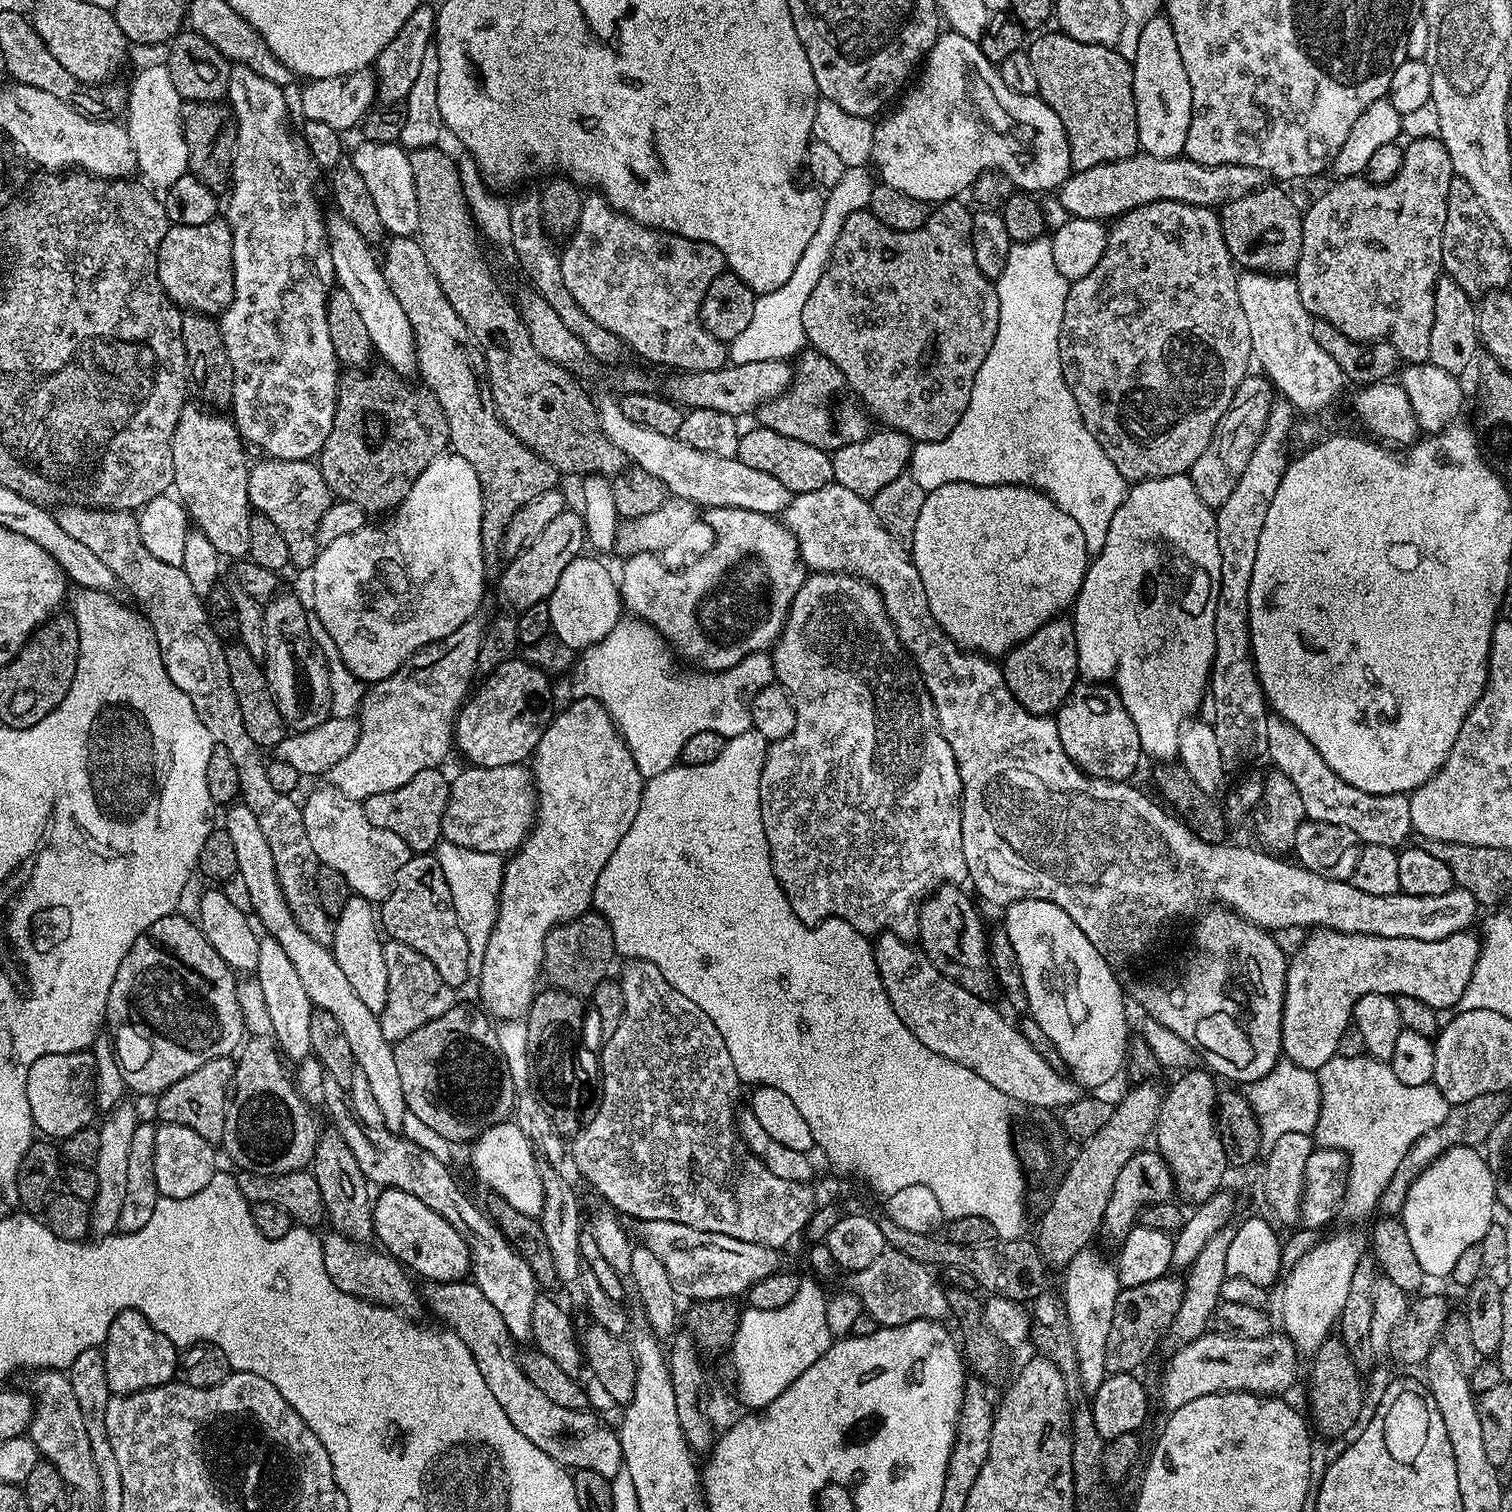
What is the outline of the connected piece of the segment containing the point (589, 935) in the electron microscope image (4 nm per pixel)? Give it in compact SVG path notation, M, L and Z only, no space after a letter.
M589 910L574 918L569 924L560 924L552 928L544 943L543 975L548 976L547 983L554 988L561 988L581 998L591 997L598 982L608 975L612 956L617 955L614 938L606 918L595 910Z

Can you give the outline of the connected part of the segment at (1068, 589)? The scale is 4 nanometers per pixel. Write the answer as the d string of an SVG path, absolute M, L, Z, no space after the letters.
M954 482L938 486L938 490L927 493L924 497L922 514L918 514L918 526L914 526L910 544L910 559L918 570L918 578L922 578L922 590L926 590L926 602L930 602L930 614L934 614L936 625L961 648L989 658L1003 657L1016 644L1030 638L1030 634L1037 632L1047 620L1057 619L1063 613L1060 612L1063 608L1071 609L1090 563L1086 538L1078 522L1074 522L1074 518L1063 512L1046 493L1038 492L1031 486L1018 484L1000 484L997 488L983 488L977 484Z

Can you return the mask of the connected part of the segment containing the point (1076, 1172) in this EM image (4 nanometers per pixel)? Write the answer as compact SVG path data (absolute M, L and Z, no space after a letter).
M1140 1084L1137 1088L1132 1088L1120 1100L1120 1105L1112 1108L1110 1118L1098 1134L1094 1134L1089 1140L1083 1141L1079 1145L1080 1153L1072 1160L1072 1165L1064 1172L1064 1177L1060 1180L1060 1185L1056 1188L1056 1193L1052 1196L1052 1201L1048 1204L1048 1209L1040 1216L1040 1229L1034 1235L1034 1243L1040 1249L1040 1255L1044 1257L1045 1265L1060 1264L1066 1266L1069 1262L1093 1243L1096 1232L1101 1231L1104 1214L1106 1212L1106 1202L1110 1202L1110 1194L1114 1190L1114 1182L1118 1179L1122 1166L1134 1158L1136 1152L1149 1143L1150 1137L1156 1130L1156 1119L1160 1113L1160 1101L1162 1099L1161 1089L1156 1089L1152 1084Z

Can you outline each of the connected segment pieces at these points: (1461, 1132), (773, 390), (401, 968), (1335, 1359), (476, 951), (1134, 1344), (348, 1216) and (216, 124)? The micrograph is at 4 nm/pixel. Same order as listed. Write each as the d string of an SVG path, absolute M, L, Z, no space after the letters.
M1495 1092L1494 1094L1478 1095L1477 1098L1472 1098L1467 1102L1451 1105L1445 1122L1435 1127L1434 1130L1428 1130L1426 1134L1422 1134L1418 1141L1410 1146L1410 1150L1406 1152L1402 1161L1398 1162L1398 1169L1387 1183L1386 1190L1380 1195L1379 1211L1383 1215L1399 1215L1403 1211L1409 1186L1416 1181L1422 1170L1428 1168L1447 1149L1456 1145L1464 1145L1467 1148L1478 1148L1485 1145L1499 1118L1510 1106L1508 1098L1510 1098L1508 1092Z
M771 360L770 362L731 362L718 370L705 372L680 372L672 374L662 389L663 395L672 403L685 410L701 408L702 410L722 410L722 414L730 414L737 418L755 413L767 400L781 396L792 381L793 365L787 360Z
M389 939L384 946L384 957L388 975L388 997L379 1017L382 1034L387 1040L395 1042L414 1034L414 1030L446 1014L446 1010L450 1010L457 1003L457 993L444 981L442 974L438 974L434 962L418 954L418 950Z
M1339 1338L1324 1340L1311 1360L1312 1369L1308 1372L1309 1409L1307 1408L1311 1423L1315 1431L1320 1431L1324 1438L1348 1436L1361 1423L1360 1411L1364 1408L1364 1384L1360 1381L1363 1380L1362 1373L1354 1366L1346 1346Z
M447 842L437 844L434 855L438 866L442 866L442 874L446 874L446 886L450 886L450 898L458 926L462 926L462 934L466 934L469 973L479 973L486 954L486 942L490 942L498 914L505 857L498 852L466 850L466 846L454 846Z
M1169 1274L1162 1278L1154 1278L1154 1282L1142 1282L1142 1286L1121 1288L1118 1298L1114 1302L1114 1322L1110 1322L1110 1338L1106 1338L1106 1370L1114 1372L1135 1373L1152 1356L1152 1351L1160 1344L1164 1332L1169 1331L1171 1324L1182 1304L1184 1282L1179 1275Z
M333 1126L319 1129L310 1171L318 1182L327 1223L332 1223L331 1231L340 1232L358 1245L367 1245L367 1240L371 1241L376 1235L372 1217L374 1196L373 1193L368 1193L370 1185L358 1166L358 1158L354 1158L350 1146L346 1146L346 1138L342 1138L342 1134L338 1134Z
M186 100L180 106L180 121L186 138L188 172L210 186L212 192L223 193L229 187L232 158L236 154L236 119L232 117L231 108L224 102Z

